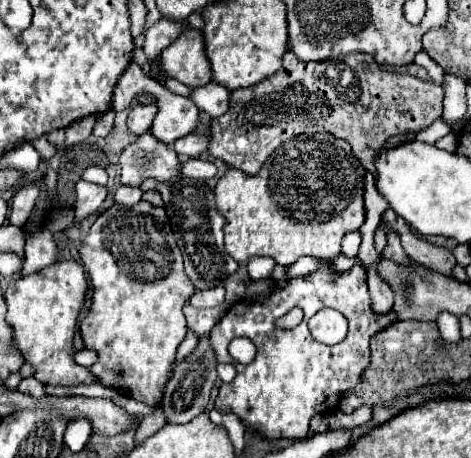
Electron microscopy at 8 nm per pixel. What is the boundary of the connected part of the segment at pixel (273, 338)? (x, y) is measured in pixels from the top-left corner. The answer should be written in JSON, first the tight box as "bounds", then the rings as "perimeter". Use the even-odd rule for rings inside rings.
{"bounds":[211,264,397,440],"perimeter":[[[355,264],[351,270],[341,274],[317,270],[309,276],[293,278],[287,286],[273,290],[263,300],[245,302],[243,298],[231,304],[219,324],[211,330],[211,344],[217,352],[217,360],[237,368],[235,380],[231,384],[221,384],[215,408],[221,414],[237,414],[243,424],[259,428],[265,438],[305,440],[309,420],[315,414],[335,410],[341,396],[359,384],[363,370],[369,366],[369,338],[391,322],[397,322],[397,314],[393,310],[383,318],[375,318],[375,314],[371,314],[371,296],[363,264]],[[295,306],[303,310],[303,322],[289,332],[275,328],[273,322]],[[321,308],[333,308],[347,318],[349,332],[343,342],[327,346],[309,334],[307,322]],[[237,336],[245,336],[257,346],[257,354],[247,366],[235,362],[227,350],[229,342]]]}

